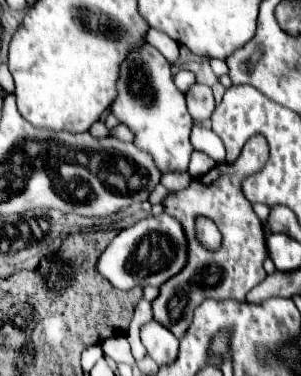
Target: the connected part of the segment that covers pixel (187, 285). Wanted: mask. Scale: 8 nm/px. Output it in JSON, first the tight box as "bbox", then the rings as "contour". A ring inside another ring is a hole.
{"bbox":[151,135,269,340],"contour":[[[255,135],[247,141],[241,155],[233,163],[219,163],[209,173],[199,179],[191,179],[191,183],[181,191],[169,191],[163,199],[165,213],[175,217],[185,231],[187,237],[187,263],[185,267],[165,281],[159,287],[157,299],[151,303],[155,319],[159,319],[165,327],[169,327],[180,340],[185,335],[193,319],[197,305],[201,305],[207,297],[213,299],[237,299],[245,301],[245,295],[261,283],[267,276],[263,261],[268,257],[265,231],[261,219],[253,213],[251,203],[241,191],[241,181],[253,173],[259,173],[269,159],[269,143],[263,135]],[[205,215],[211,217],[221,233],[223,245],[219,251],[207,251],[193,237],[193,217]]]}

